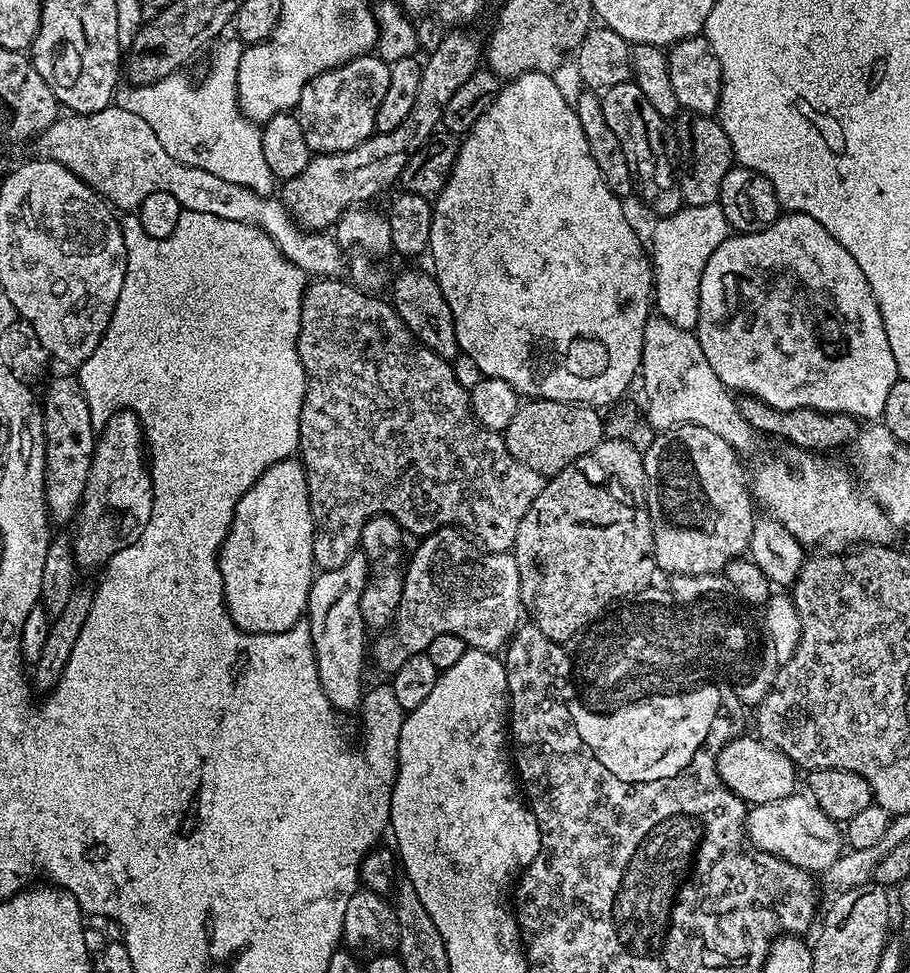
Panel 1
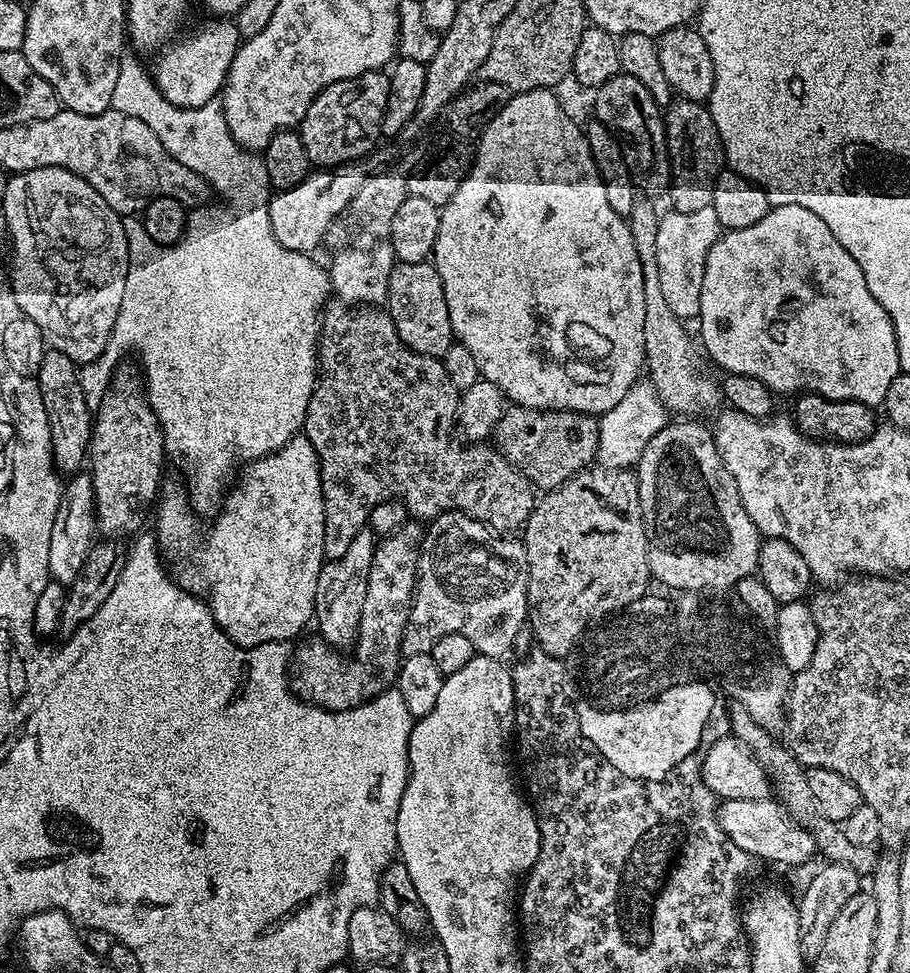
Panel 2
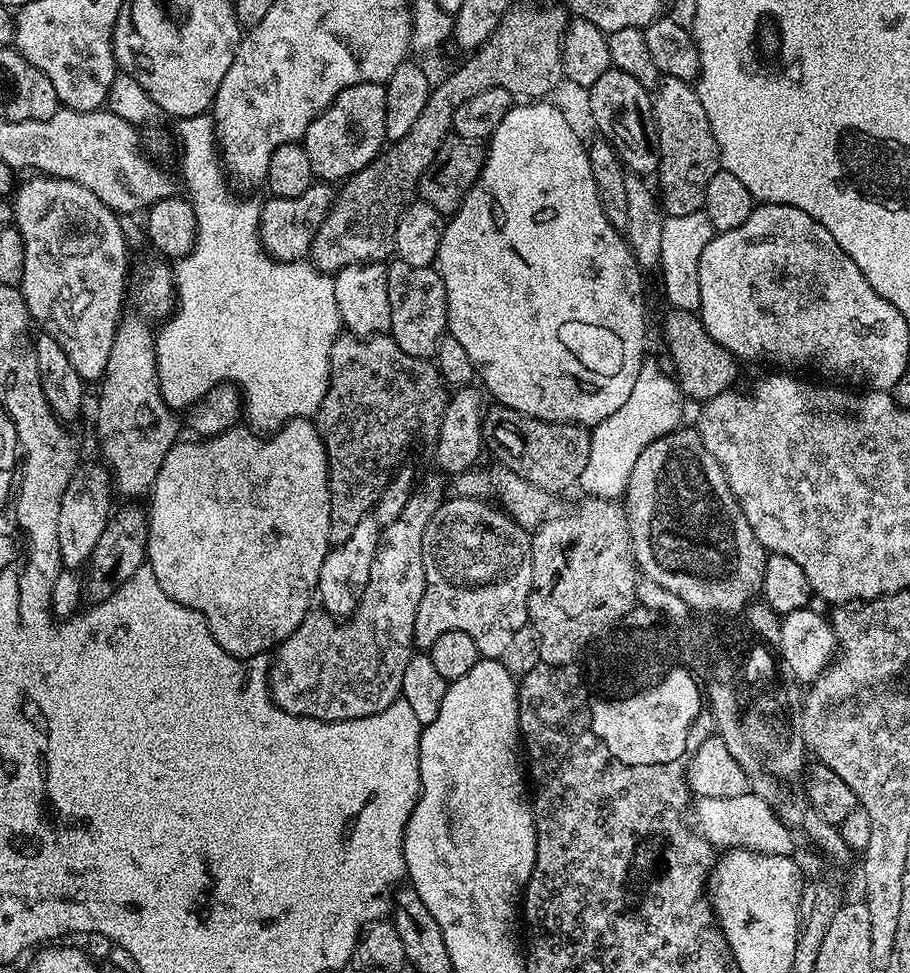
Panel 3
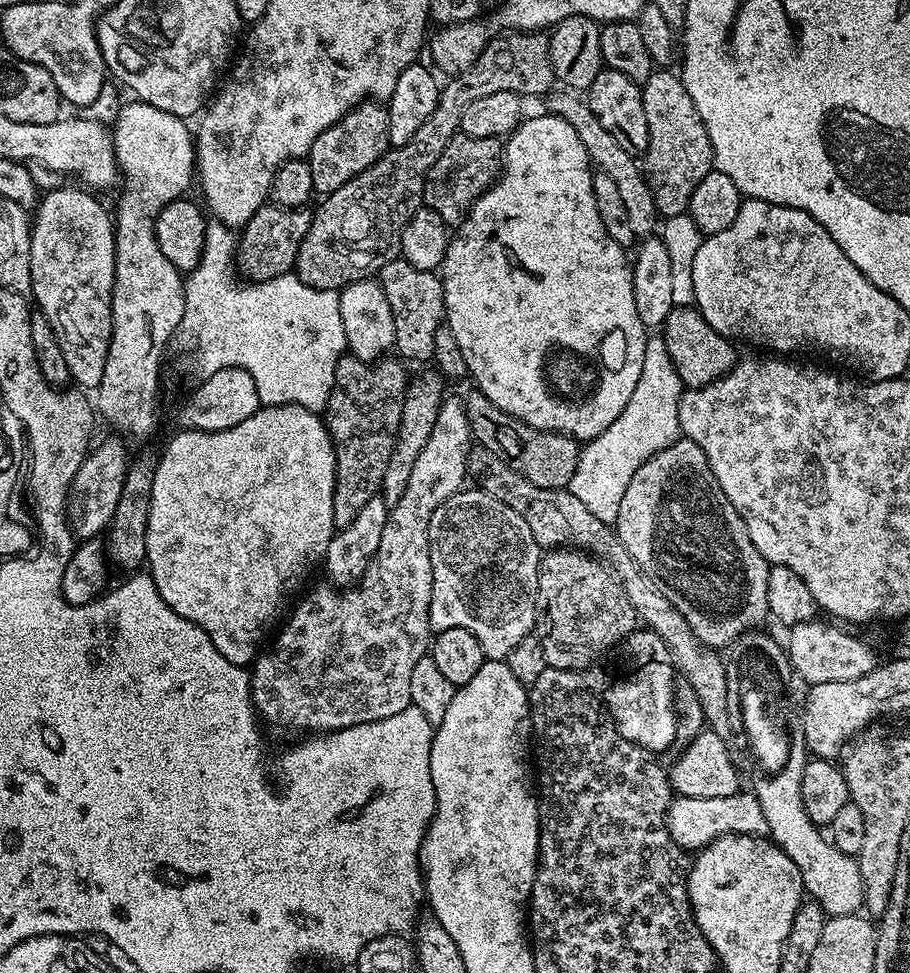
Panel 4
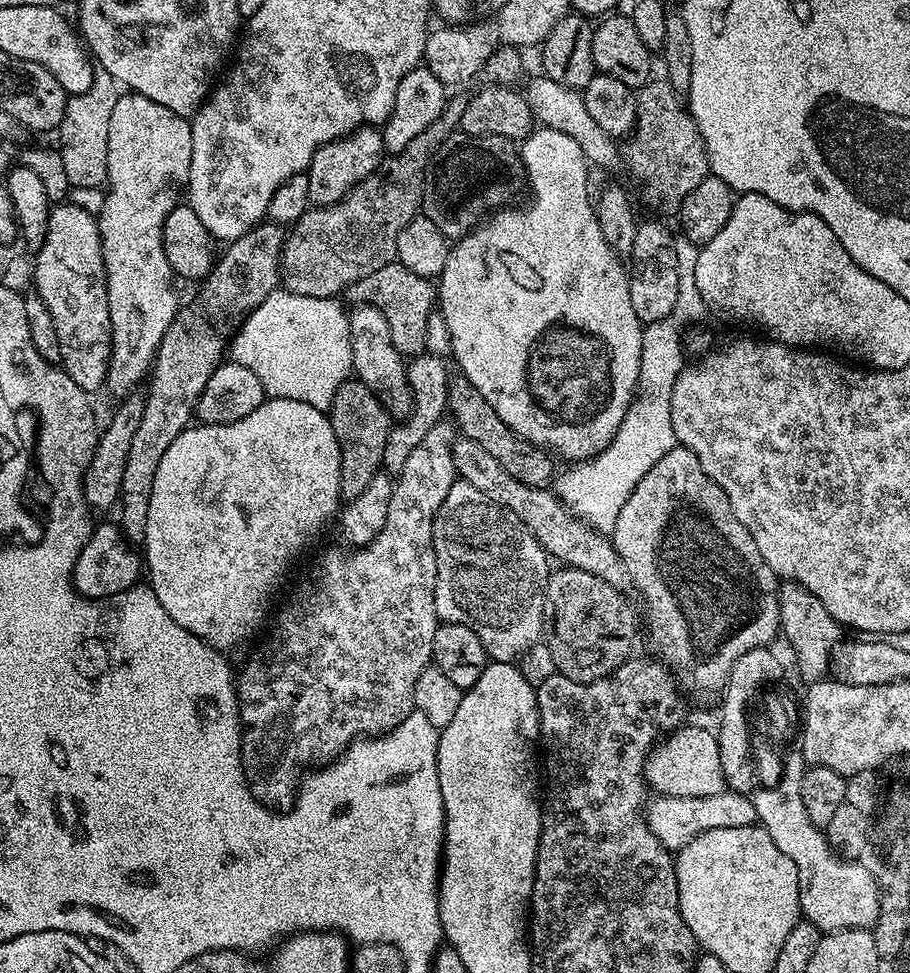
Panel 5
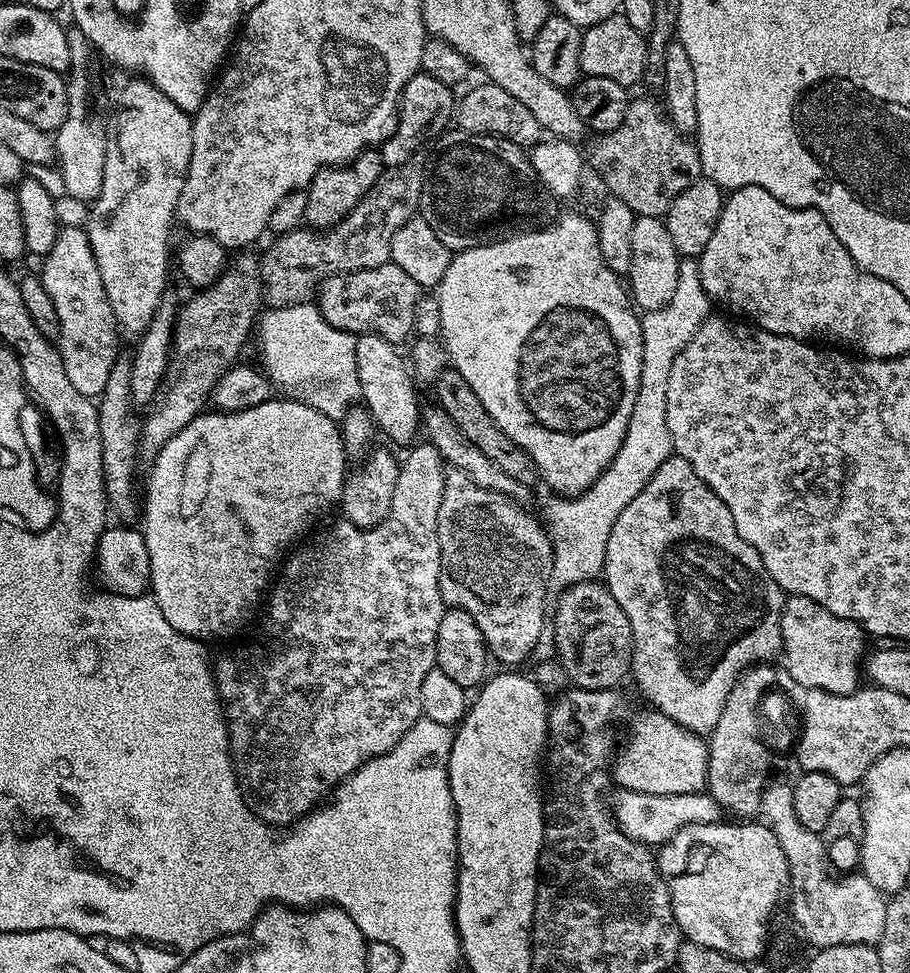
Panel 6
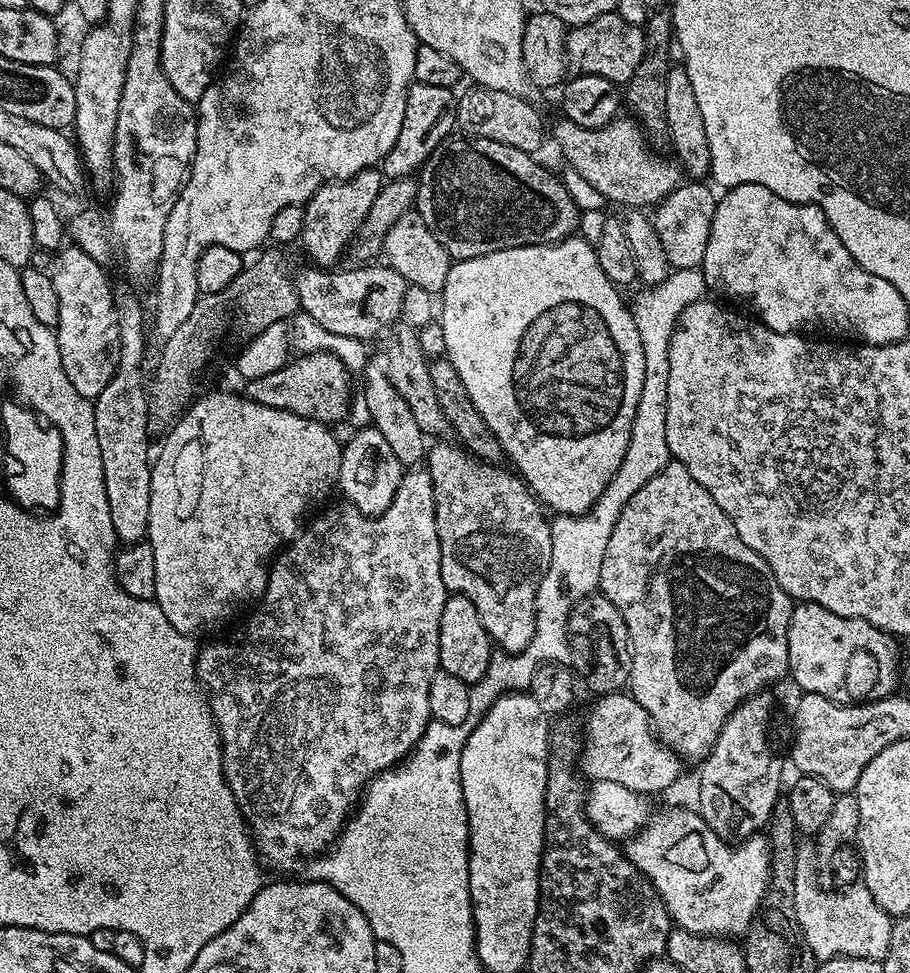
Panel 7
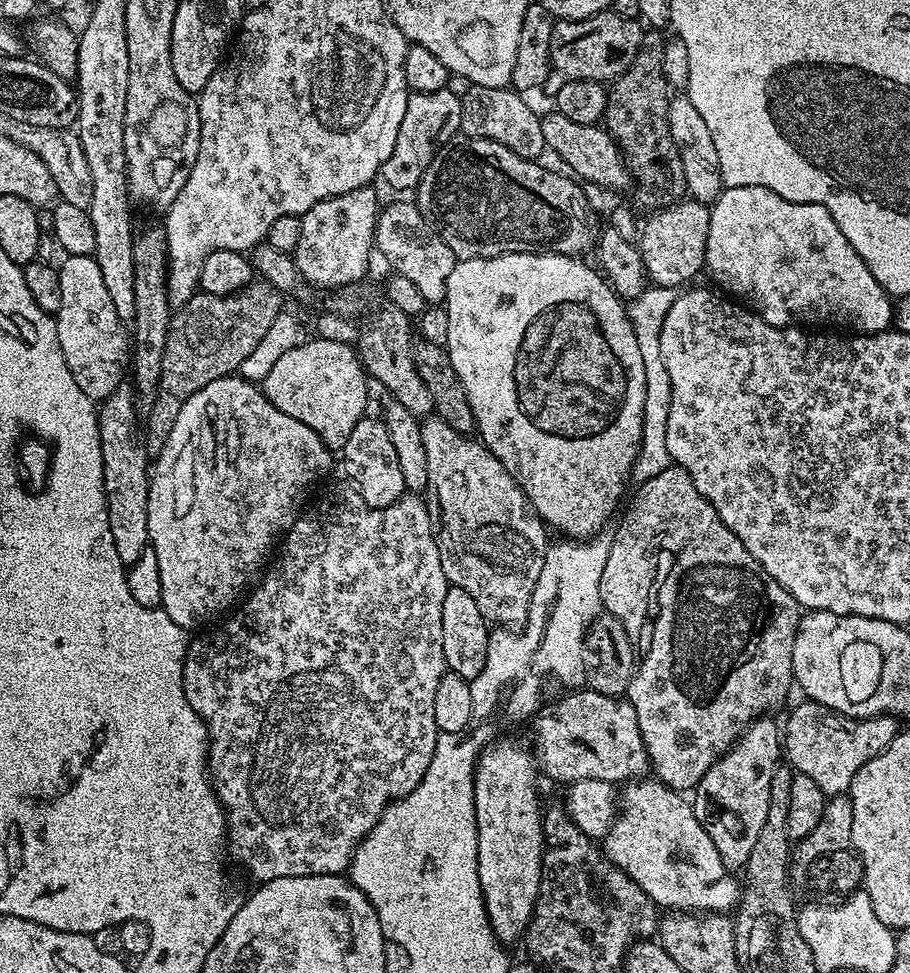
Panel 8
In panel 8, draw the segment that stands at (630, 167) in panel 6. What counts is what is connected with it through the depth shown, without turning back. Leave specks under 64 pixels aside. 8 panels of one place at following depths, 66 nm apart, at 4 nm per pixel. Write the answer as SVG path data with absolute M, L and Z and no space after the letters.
M549 110L548 113L545 111L540 121L545 149L549 153L553 152L573 177L581 181L593 180L600 188L633 187L634 181L631 172L628 171L628 163L624 161L624 155L620 153L616 139L610 135L607 128L600 124L574 122L566 118L566 114L555 110Z

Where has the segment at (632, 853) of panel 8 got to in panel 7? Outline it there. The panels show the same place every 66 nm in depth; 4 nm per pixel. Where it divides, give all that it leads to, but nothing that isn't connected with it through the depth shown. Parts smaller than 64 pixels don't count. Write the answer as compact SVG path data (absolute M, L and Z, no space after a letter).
M668 808L655 816L656 813L627 841L626 855L630 863L651 882L654 890L658 890L666 910L672 915L673 925L685 932L693 932L695 936L743 937L752 925L768 888L772 854L767 839L757 834L747 840L728 843L714 834L699 811L693 809L691 812L688 808Z

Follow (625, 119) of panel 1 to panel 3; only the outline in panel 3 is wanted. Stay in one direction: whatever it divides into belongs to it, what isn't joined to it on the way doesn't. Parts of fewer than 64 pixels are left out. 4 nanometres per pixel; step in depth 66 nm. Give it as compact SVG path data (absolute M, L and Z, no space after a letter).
M608 68L598 82L594 82L589 88L590 96L590 114L594 116L596 123L596 132L605 140L612 143L612 148L620 156L625 169L629 173L639 174L641 177L648 178L648 175L655 173L660 167L660 134L656 131L654 114L652 113L652 96L649 89L638 82L630 74L626 74L617 68Z

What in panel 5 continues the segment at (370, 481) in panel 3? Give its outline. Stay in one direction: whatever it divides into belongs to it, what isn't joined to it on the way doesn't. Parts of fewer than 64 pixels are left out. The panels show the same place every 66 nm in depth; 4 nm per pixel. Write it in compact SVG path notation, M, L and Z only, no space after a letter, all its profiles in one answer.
M355 378L345 380L334 394L330 419L340 451L340 495L345 501L350 501L358 498L358 494L362 494L362 490L370 486L370 478L374 478L381 471L386 438L394 420L383 400Z

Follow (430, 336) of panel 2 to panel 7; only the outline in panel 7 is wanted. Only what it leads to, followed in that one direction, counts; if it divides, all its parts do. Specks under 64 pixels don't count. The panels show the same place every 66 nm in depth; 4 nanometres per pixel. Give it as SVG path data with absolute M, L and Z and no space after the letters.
M368 262L363 266L356 266L360 268L344 268L345 266L340 266L335 270L327 270L319 266L307 267L308 268L302 269L301 272L299 269L299 271L297 271L294 276L294 279L296 281L296 293L300 299L300 312L303 313L303 315L314 318L314 322L318 322L318 326L322 326L326 330L330 330L330 334L338 334L339 336L345 336L346 338L358 338L359 340L363 340L365 342L371 342L371 340L374 339L375 336L379 334L379 332L386 331L388 327L389 331L389 329L391 329L393 325L395 325L397 321L401 319L401 312L403 310L403 298L406 296L409 285L402 278L402 274L398 274L395 270L393 270L393 268L388 267L387 263Z

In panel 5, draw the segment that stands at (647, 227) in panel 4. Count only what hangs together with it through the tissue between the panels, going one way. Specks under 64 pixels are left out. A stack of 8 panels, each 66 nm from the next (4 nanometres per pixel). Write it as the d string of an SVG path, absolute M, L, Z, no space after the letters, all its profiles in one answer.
M537 74L526 87L528 105L532 111L537 125L558 130L561 134L566 134L578 142L578 147L582 149L584 159L589 165L600 168L620 168L622 164L622 152L618 147L617 141L598 122L594 122L588 111L583 95L575 88L567 88L558 82L554 82L548 76Z

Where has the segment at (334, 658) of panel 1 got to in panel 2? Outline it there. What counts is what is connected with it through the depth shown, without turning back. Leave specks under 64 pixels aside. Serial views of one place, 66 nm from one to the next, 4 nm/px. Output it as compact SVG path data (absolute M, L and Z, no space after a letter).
M371 531L360 532L354 542L350 542L346 554L337 560L327 561L318 574L314 624L320 627L319 639L325 640L331 648L348 650L356 643L356 631L362 618L362 602L366 602L370 562L374 562L377 543L377 537Z

